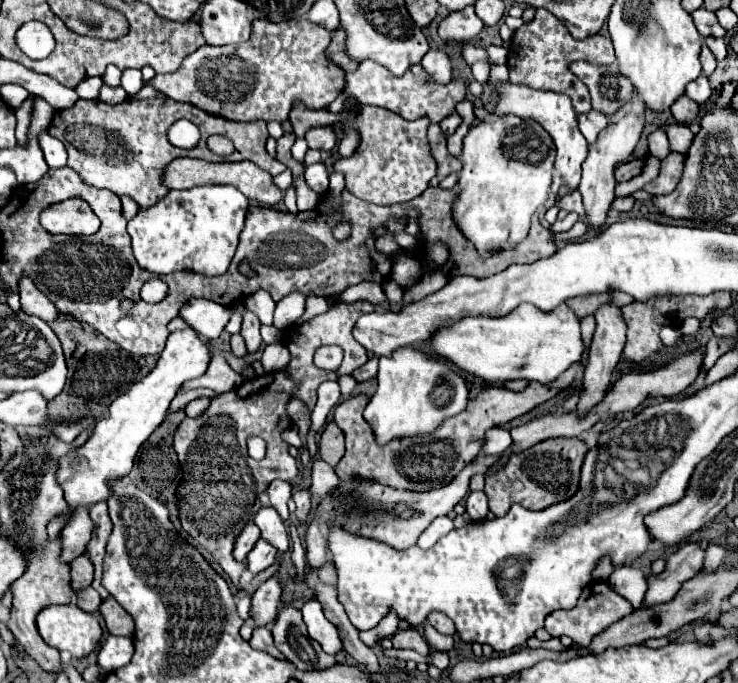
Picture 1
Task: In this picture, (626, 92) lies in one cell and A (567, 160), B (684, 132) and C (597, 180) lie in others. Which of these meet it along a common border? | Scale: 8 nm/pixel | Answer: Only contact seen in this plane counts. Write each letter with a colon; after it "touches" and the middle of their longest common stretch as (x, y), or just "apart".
A: apart
B: apart
C: touches (623, 105)

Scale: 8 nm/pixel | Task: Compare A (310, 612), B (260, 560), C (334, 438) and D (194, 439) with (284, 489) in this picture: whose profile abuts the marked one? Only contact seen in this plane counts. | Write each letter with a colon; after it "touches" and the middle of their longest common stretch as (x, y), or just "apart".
A: apart
B: apart
C: apart
D: touches (277, 479)

